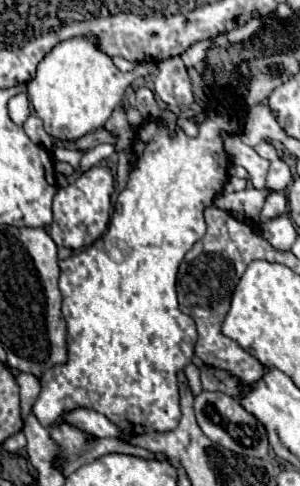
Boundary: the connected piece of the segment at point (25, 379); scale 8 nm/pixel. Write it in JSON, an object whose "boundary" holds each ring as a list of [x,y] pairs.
{"boundary":[[[19,374],[17,384],[21,392],[21,418],[25,420],[31,414],[31,408],[39,396],[41,384],[39,384],[39,378],[33,374]]]}

